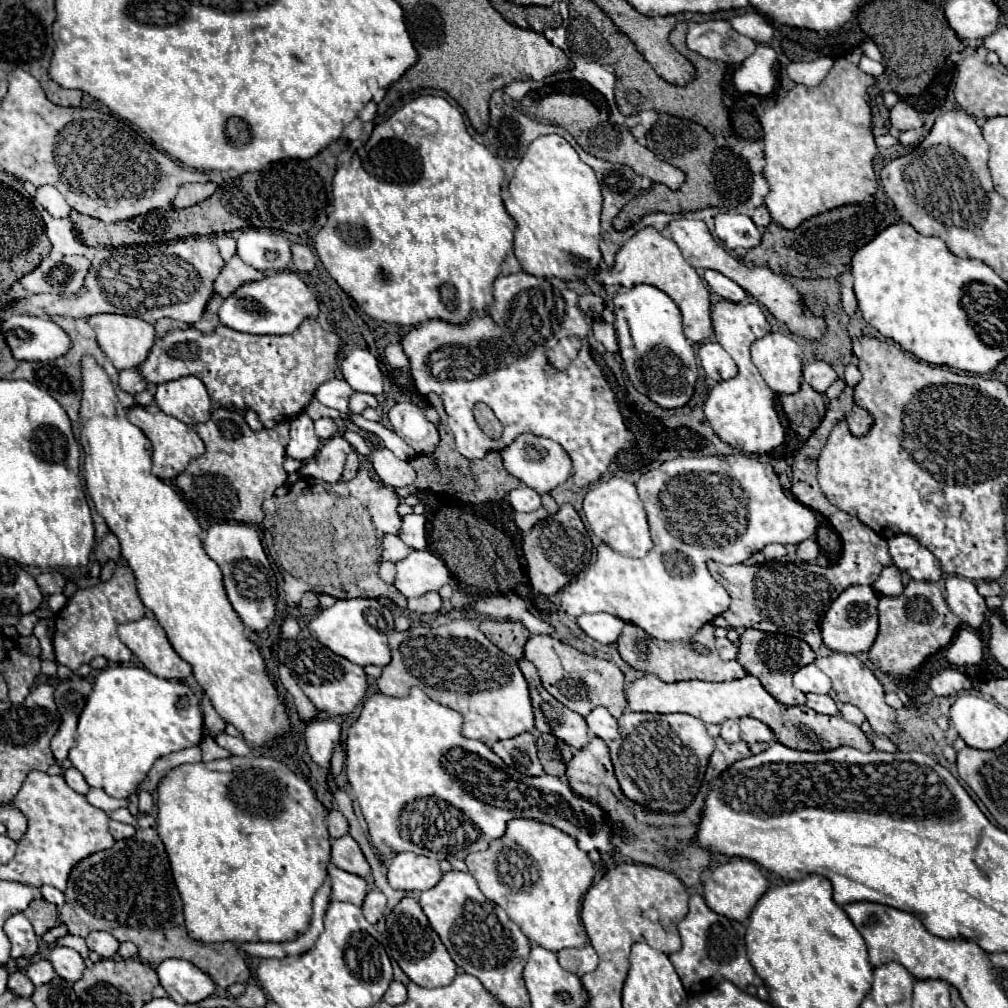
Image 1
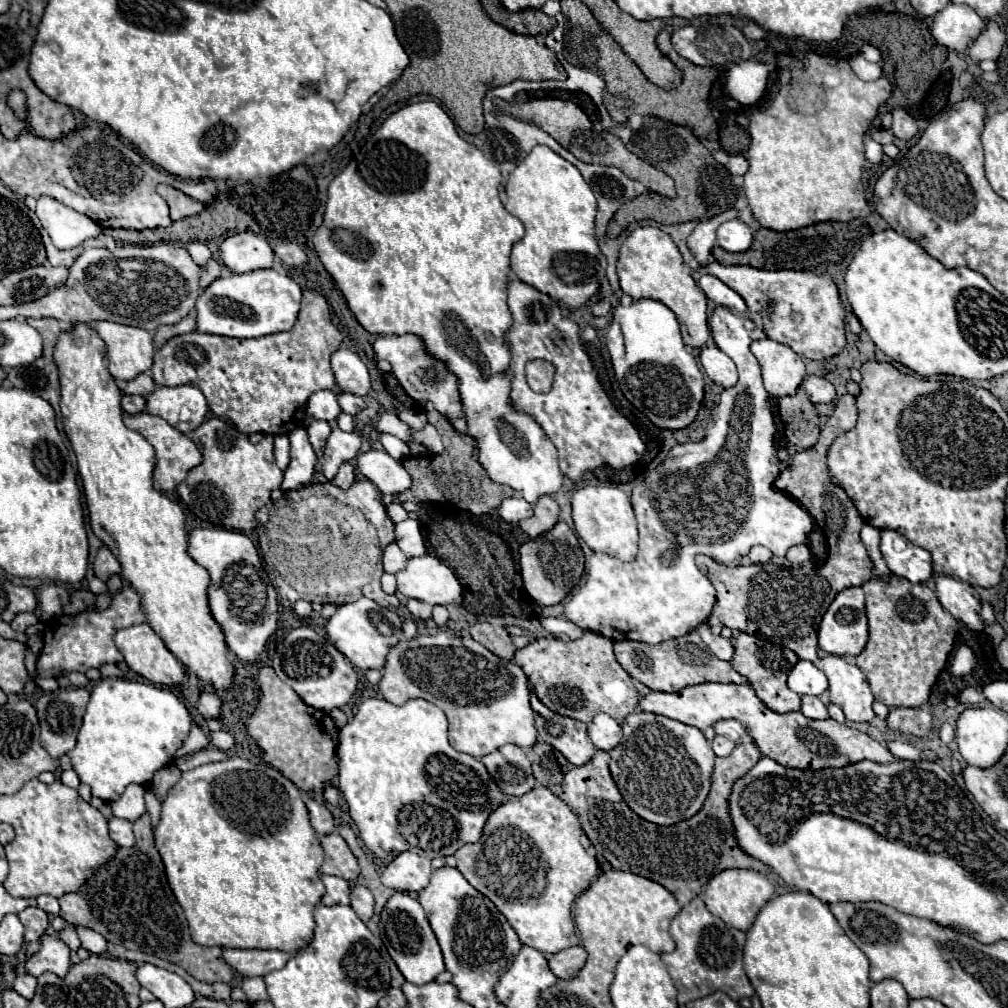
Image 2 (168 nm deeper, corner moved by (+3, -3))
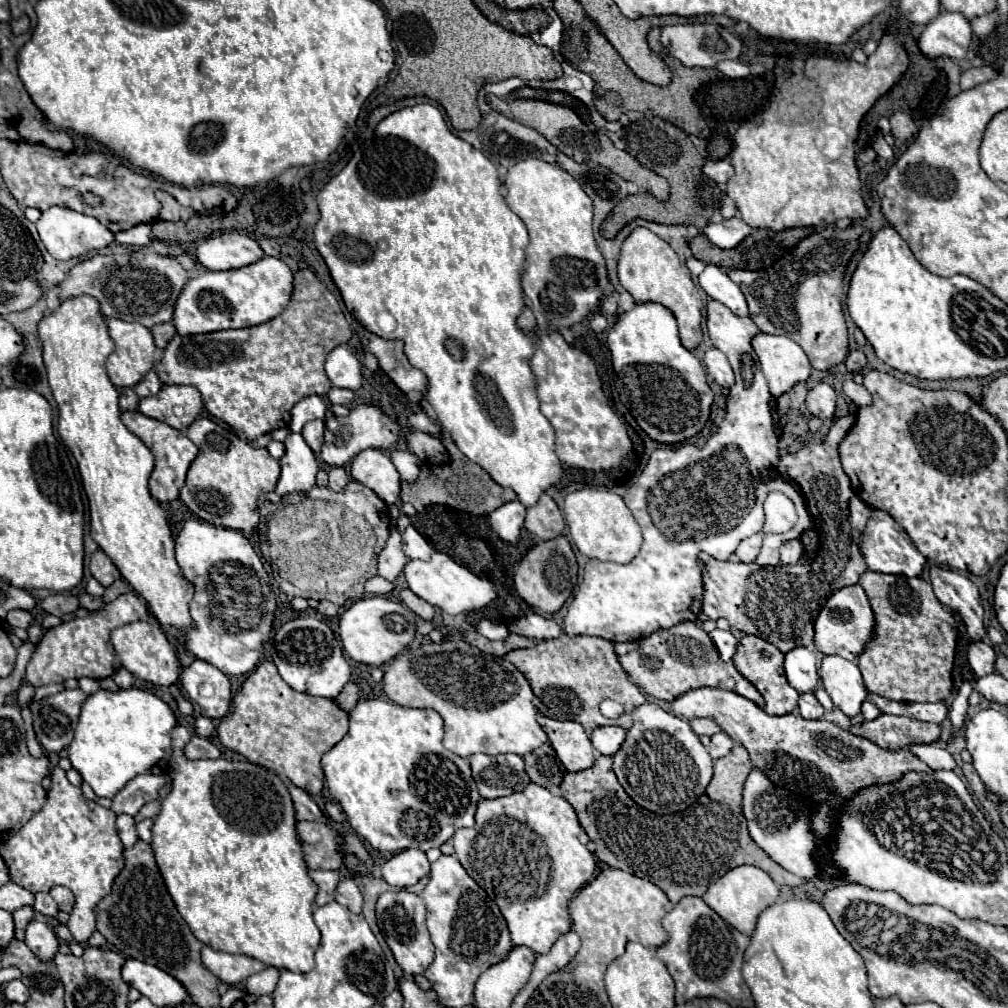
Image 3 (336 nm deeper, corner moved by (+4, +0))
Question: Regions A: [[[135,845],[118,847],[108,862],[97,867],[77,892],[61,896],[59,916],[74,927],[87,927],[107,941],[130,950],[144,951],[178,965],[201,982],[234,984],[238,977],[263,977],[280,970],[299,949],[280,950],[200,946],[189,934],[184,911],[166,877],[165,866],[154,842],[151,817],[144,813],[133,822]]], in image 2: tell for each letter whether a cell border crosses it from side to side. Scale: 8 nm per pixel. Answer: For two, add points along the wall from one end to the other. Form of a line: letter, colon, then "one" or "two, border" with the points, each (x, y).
A: two, border (223, 949), (223, 959), (238, 976)

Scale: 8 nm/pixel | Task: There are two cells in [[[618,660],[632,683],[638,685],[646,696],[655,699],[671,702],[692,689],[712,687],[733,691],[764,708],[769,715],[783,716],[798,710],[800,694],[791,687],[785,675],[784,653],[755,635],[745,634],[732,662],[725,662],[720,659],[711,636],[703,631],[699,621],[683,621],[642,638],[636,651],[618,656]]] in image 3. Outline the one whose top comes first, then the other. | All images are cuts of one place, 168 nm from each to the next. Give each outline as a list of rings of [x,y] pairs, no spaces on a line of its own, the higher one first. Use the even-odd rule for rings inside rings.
[[[683,621],[669,629],[658,629],[642,638],[636,651],[618,656],[618,660],[632,683],[638,685],[646,696],[655,699],[671,702],[692,689],[712,687],[733,691],[758,707],[765,705],[762,695],[737,671],[735,664],[720,659],[711,636],[703,631],[699,621]]]
[[[744,635],[739,641],[735,656],[732,658],[737,671],[756,687],[762,695],[765,705],[764,710],[769,715],[783,716],[789,713],[797,713],[799,692],[791,687],[785,675],[784,653],[779,651],[775,645],[756,637],[755,635]]]

